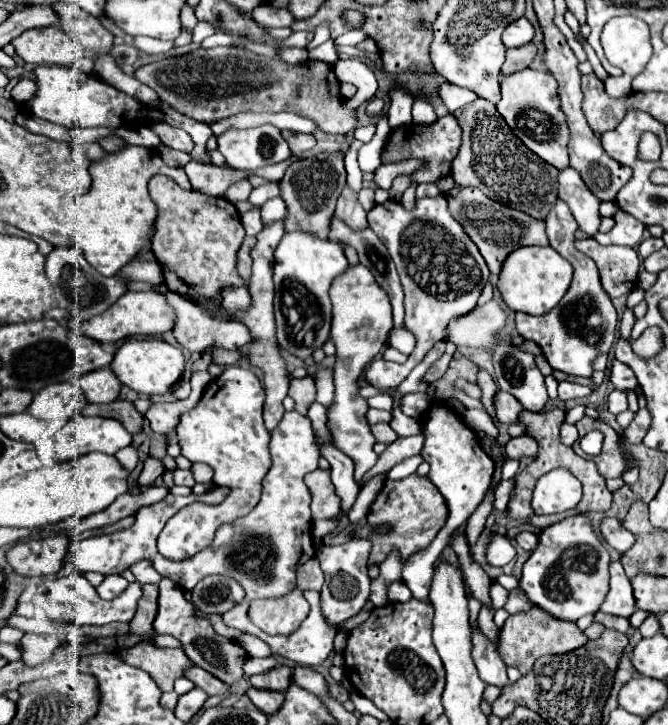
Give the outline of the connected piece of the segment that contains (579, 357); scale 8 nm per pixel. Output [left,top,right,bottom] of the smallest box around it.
[517,200,617,378]

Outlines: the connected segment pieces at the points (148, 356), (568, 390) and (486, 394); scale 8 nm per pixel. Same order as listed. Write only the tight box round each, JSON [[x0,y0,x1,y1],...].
[[111,338,185,394],[559,382,591,400],[479,368,497,418]]

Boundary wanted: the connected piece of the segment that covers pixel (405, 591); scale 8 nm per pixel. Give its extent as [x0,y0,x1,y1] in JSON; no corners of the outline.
[389,582,413,602]

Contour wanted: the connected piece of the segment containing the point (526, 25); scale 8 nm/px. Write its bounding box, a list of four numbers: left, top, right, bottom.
[503,16,535,48]

